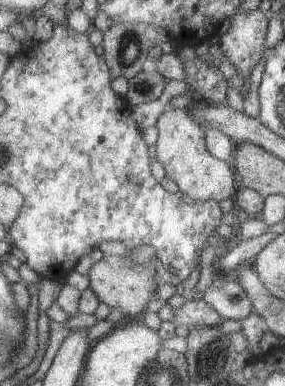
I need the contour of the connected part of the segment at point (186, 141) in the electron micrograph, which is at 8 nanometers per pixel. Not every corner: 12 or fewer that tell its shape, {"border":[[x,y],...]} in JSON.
{"border":[[188,108],[159,118],[157,160],[195,199],[235,200],[234,168]]}

